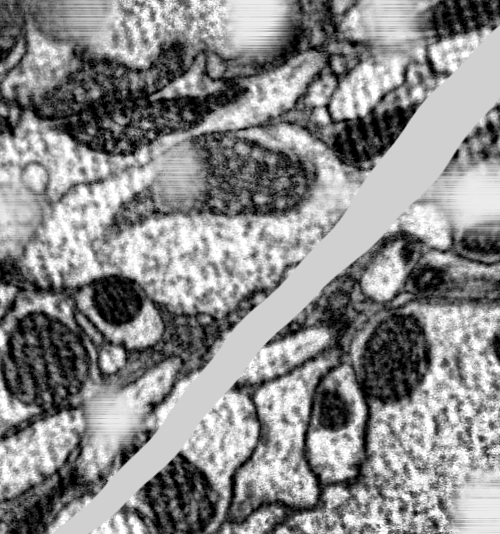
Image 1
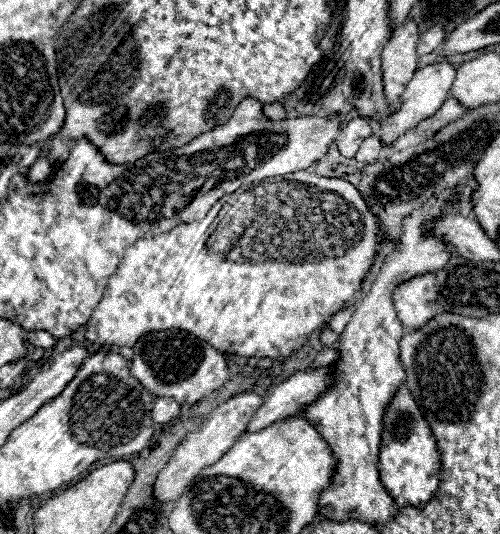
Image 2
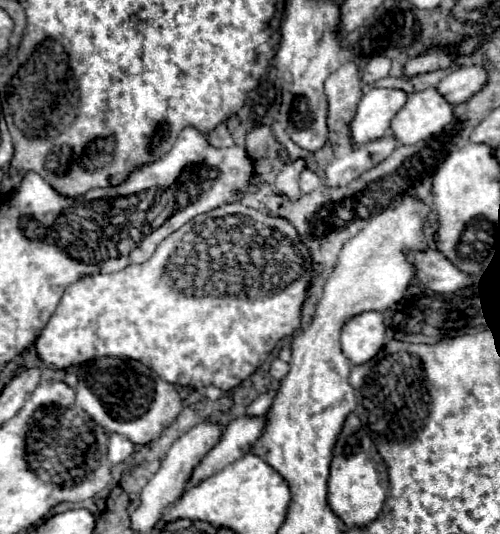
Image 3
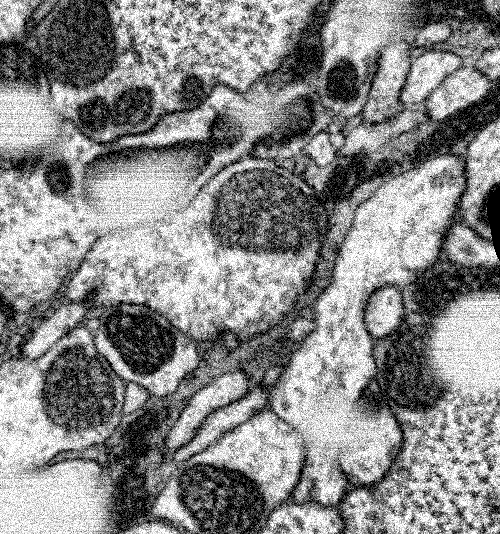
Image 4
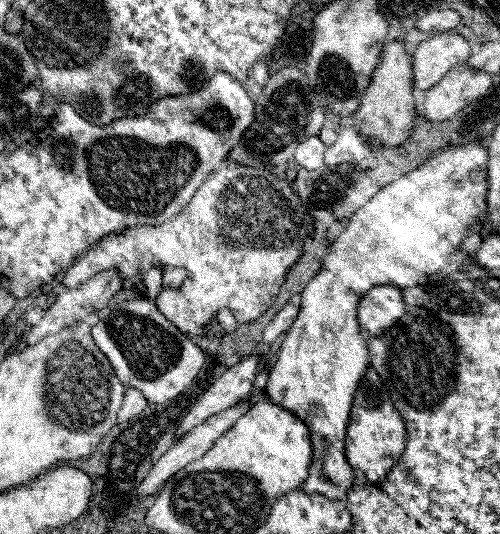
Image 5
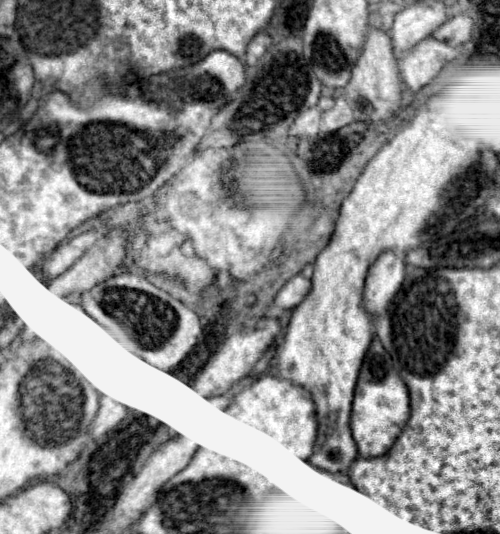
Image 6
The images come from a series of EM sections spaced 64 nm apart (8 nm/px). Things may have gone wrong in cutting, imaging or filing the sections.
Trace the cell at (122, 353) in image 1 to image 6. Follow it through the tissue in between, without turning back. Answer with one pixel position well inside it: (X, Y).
(112, 414)

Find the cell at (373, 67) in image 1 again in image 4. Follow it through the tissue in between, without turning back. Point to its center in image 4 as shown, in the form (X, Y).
(427, 72)

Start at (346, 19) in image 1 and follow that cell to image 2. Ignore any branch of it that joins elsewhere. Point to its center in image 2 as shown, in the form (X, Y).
(400, 57)

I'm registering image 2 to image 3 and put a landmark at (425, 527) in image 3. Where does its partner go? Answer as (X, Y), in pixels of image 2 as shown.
(479, 513)

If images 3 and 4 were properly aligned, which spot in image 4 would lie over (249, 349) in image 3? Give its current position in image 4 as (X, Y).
(274, 308)

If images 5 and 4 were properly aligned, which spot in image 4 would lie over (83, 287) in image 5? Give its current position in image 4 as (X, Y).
(80, 295)

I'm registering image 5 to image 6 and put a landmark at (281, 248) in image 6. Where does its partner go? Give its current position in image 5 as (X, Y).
(274, 279)

